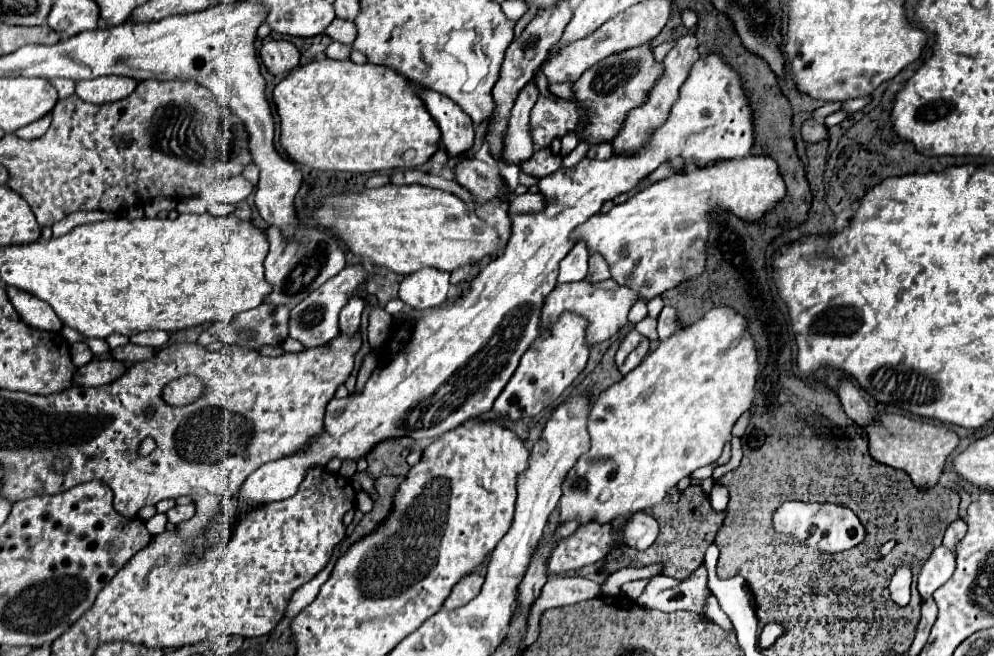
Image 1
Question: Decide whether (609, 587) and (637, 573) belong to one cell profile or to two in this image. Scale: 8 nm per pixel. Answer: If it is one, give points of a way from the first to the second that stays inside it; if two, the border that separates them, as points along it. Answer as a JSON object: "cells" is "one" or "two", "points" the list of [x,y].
{"cells":"one","points":[[610,586]]}

